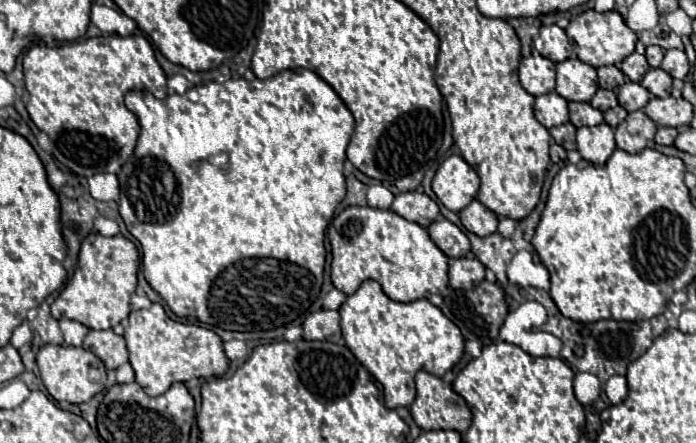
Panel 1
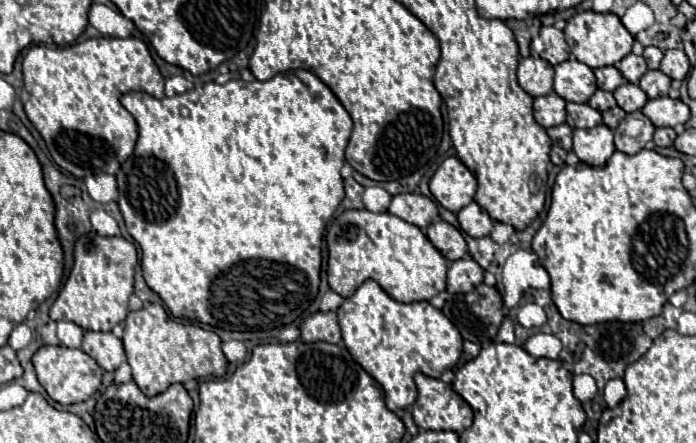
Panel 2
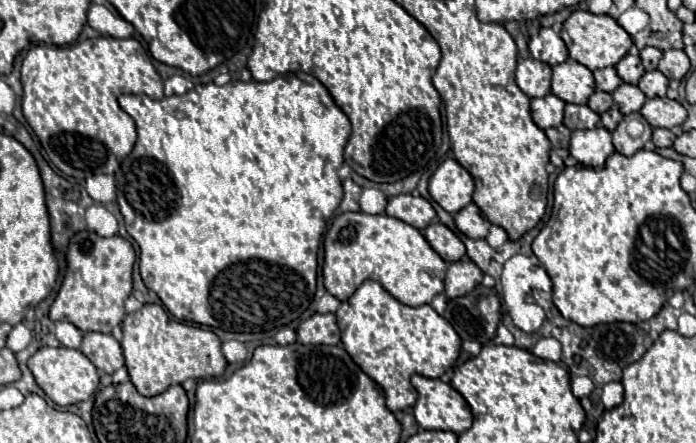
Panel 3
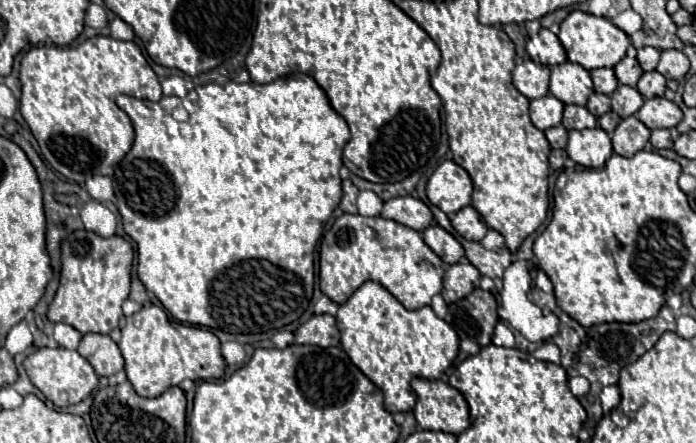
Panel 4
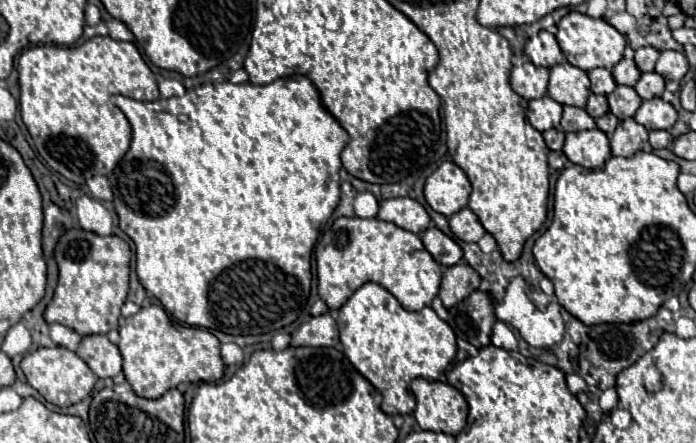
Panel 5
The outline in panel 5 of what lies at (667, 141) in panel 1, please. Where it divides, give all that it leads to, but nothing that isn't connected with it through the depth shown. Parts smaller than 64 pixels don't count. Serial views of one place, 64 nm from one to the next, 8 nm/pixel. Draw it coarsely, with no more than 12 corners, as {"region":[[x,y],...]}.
{"region":[[652,130],[652,148],[670,148],[672,134],[668,130]]}

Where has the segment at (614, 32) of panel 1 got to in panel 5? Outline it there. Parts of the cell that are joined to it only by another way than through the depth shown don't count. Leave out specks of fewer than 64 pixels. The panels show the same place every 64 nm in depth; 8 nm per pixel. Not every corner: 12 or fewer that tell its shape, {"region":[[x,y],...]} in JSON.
{"region":[[568,12],[558,44],[572,66],[612,70],[626,36],[604,18]]}

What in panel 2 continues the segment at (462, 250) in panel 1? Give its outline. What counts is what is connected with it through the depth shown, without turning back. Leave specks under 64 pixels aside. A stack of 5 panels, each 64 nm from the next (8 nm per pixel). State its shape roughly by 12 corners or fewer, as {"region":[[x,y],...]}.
{"region":[[444,220],[430,224],[426,234],[450,262],[466,256],[460,230]]}

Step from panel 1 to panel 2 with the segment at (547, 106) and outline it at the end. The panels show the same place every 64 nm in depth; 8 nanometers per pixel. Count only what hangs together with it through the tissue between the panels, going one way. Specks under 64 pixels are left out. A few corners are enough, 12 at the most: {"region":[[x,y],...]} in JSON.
{"region":[[556,92],[534,98],[534,118],[552,128],[566,120]]}

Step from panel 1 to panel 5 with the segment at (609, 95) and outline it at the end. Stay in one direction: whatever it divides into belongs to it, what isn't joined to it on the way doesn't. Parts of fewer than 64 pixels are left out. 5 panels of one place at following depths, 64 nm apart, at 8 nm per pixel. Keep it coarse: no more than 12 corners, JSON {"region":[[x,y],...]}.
{"region":[[590,94],[586,112],[600,118],[608,112],[606,96]]}

